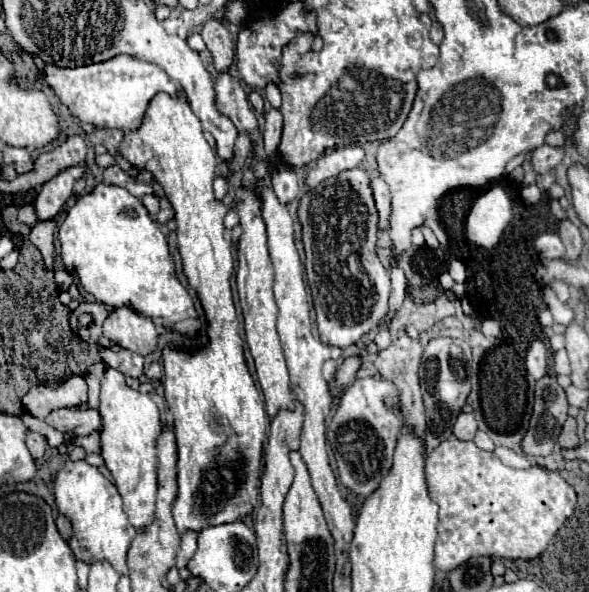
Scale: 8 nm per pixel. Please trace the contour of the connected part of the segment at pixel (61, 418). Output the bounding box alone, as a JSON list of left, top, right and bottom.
[45,409,103,435]

